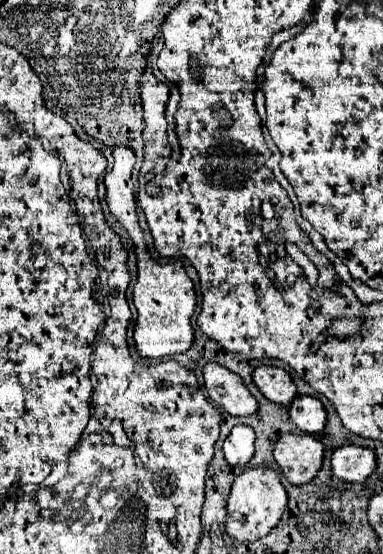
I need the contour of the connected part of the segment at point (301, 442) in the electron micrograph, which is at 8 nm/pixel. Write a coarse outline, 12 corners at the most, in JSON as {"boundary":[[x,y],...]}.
{"boundary":[[283,434],[273,456],[291,484],[317,476],[325,446],[311,434]]}

